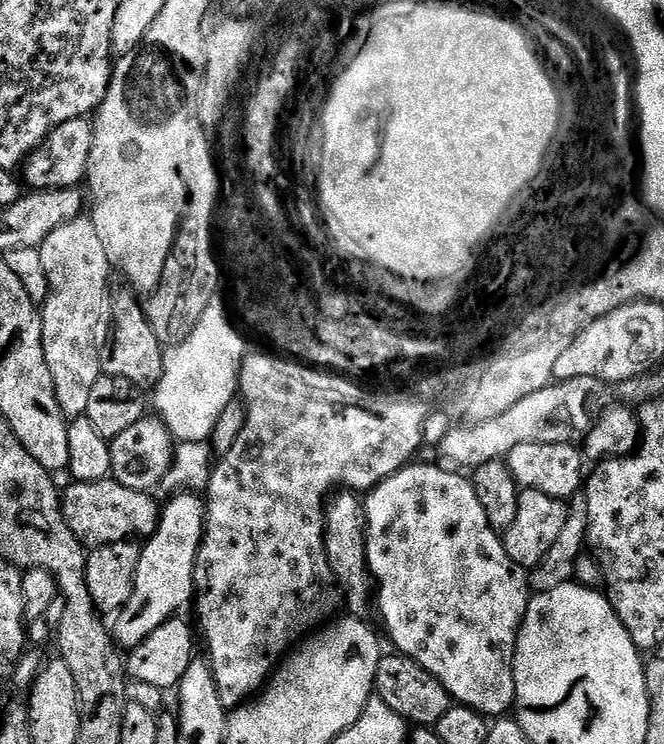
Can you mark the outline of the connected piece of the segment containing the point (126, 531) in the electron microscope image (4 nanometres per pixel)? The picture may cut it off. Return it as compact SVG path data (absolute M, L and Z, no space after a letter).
M111 478L95 480L89 484L72 482L69 485L68 489L63 489L60 511L64 514L66 526L85 549L110 546L123 540L147 538L153 536L156 527L160 525L161 505L156 505L155 498L147 491L126 488Z

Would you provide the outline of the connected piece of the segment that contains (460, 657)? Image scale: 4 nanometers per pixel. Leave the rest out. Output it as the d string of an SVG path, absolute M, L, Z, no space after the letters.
M413 463L401 472L394 473L383 480L377 488L367 493L364 500L364 514L368 523L368 537L366 538L366 558L368 570L374 581L374 608L380 611L380 620L392 639L397 653L407 656L415 662L420 671L428 673L437 684L444 687L444 691L452 697L457 705L473 708L486 718L500 718L513 711L516 703L516 683L512 673L512 663L516 653L516 639L520 633L520 624L528 609L530 599L529 589L520 581L521 573L514 567L512 560L506 554L503 539L495 532L486 518L486 510L482 510L482 502L478 502L478 494L474 490L471 479L467 475L447 467L439 468L436 464Z

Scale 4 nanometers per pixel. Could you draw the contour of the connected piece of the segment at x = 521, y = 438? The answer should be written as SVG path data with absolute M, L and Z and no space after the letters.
M583 380L551 382L496 418L469 423L468 428L453 426L443 433L441 440L444 441L440 444L440 452L449 460L449 465L459 466L461 469L468 468L464 470L475 470L491 460L504 460L512 453L514 446L566 444L575 441L576 428L582 427L588 420L587 414L583 412L583 408L588 404L587 398L584 397L584 388L586 384Z

